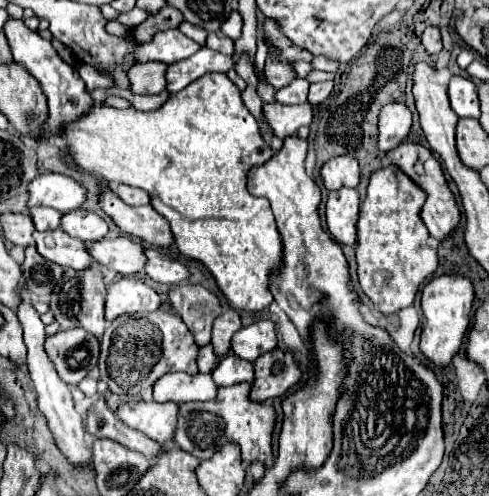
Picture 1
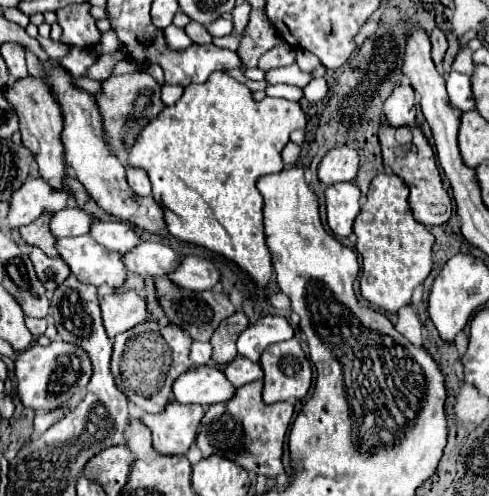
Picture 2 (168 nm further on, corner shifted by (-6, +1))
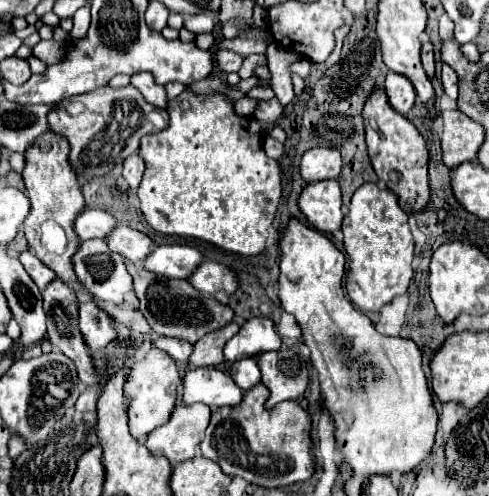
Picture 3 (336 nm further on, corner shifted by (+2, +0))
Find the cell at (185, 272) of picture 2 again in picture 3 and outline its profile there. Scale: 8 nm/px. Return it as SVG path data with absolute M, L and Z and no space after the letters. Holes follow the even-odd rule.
M204 261L190 277L190 283L194 289L216 295L220 291L224 291L228 297L234 295L234 291L238 289L238 275L236 271L232 271L230 267L226 267L224 263L218 261Z

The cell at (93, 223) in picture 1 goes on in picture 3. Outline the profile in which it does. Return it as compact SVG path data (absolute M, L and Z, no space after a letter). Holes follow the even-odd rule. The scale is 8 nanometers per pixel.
M116 227L110 235L108 235L108 247L114 253L120 253L122 257L130 259L136 265L142 265L142 261L152 253L152 239L136 229L130 227Z

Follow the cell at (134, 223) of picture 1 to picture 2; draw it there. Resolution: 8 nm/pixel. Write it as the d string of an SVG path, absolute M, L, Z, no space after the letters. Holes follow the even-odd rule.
M40 60L40 66L42 70L48 70L48 74L52 74L50 92L62 110L62 118L64 118L62 144L64 144L66 166L74 170L76 178L84 184L88 194L96 200L96 204L104 212L120 218L122 222L130 222L136 228L148 230L150 234L160 234L162 230L166 230L166 222L162 214L164 210L154 202L154 198L152 196L136 198L130 186L126 186L126 170L118 162L118 158L110 152L104 140L104 124L100 118L100 110L96 106L96 98L90 92L74 86L74 78L56 60Z

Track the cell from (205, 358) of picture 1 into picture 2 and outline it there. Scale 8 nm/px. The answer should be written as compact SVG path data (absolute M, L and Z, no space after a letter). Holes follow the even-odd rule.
M194 342L192 350L190 350L190 358L196 366L204 366L210 364L212 360L212 346L208 342Z

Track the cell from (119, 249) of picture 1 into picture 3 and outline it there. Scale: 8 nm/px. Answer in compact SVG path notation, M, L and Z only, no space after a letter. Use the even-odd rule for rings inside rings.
M160 245L144 261L144 267L156 275L170 279L190 279L192 271L202 263L202 253L190 245Z

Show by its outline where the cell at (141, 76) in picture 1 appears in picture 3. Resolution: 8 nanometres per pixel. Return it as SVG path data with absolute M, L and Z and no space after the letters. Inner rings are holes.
M110 85L100 87L92 93L84 93L84 95L76 95L76 97L68 97L64 101L58 103L58 109L54 109L48 115L50 121L50 129L52 133L64 137L70 145L70 153L68 153L68 161L74 169L74 173L78 177L84 177L86 181L94 179L94 177L102 177L106 173L110 173L116 165L120 165L126 157L130 157L132 153L138 151L140 147L140 139L144 135L152 135L158 133L162 129L168 127L168 113L164 109L158 109L154 105L150 105L138 89L134 89L132 85L122 87L122 89L112 89Z

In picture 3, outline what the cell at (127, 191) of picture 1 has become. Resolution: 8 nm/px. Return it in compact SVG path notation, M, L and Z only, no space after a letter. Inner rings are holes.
M134 153L134 155L130 155L130 157L124 161L122 177L124 177L126 183L130 185L130 189L136 191L138 185L140 185L142 175L144 175L144 161L142 161L142 157L140 157L138 153Z

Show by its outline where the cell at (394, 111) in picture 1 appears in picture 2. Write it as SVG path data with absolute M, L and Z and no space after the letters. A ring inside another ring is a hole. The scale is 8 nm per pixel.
M410 86L394 88L392 96L384 102L384 120L392 128L412 126L416 120L416 100Z

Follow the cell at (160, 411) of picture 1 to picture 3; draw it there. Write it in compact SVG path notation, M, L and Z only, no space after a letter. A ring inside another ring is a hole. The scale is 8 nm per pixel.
M204 403L194 405L178 405L170 417L170 421L158 429L154 429L146 447L154 455L164 455L170 463L184 463L196 457L200 439L210 423L212 411Z

